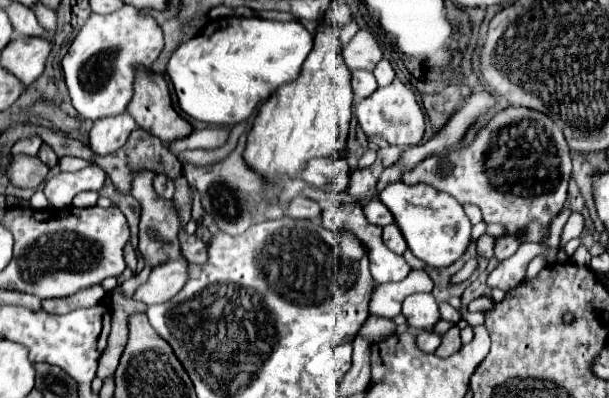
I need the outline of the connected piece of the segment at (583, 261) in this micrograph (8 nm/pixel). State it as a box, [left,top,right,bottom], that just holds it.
[569,245,591,269]

